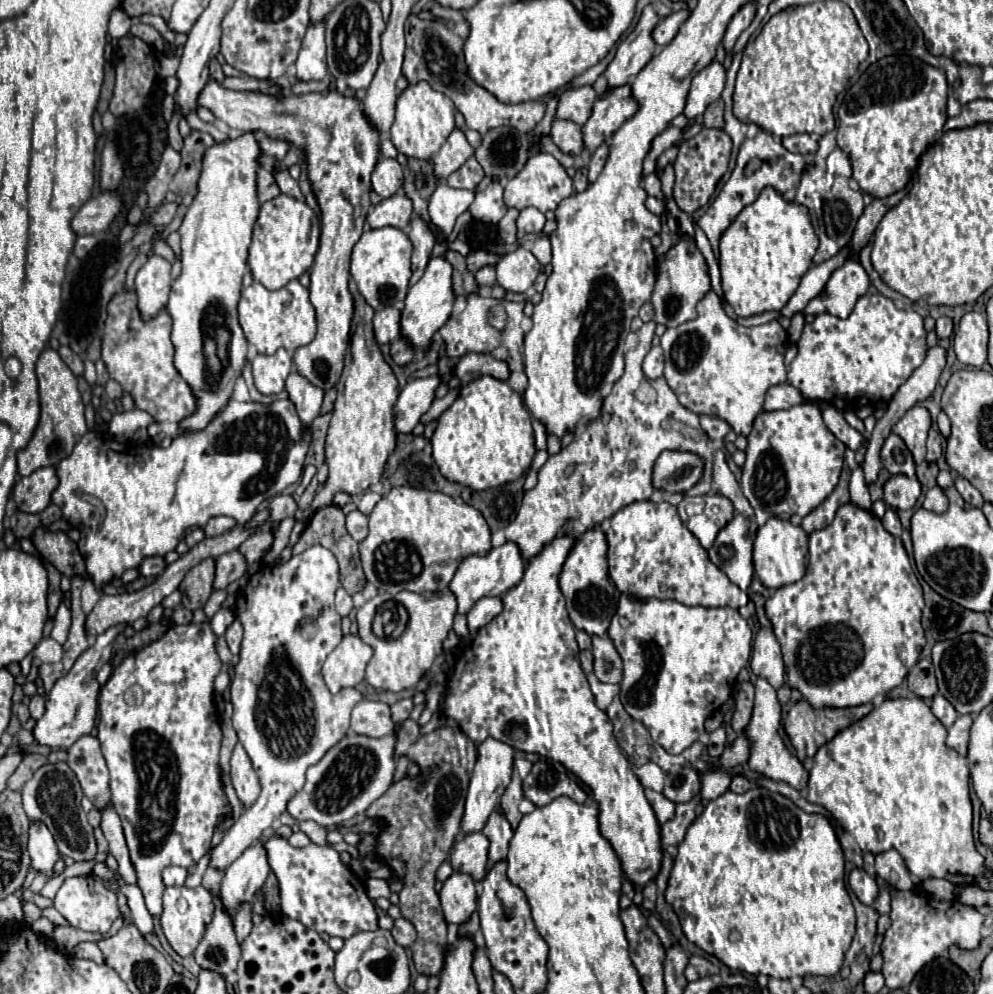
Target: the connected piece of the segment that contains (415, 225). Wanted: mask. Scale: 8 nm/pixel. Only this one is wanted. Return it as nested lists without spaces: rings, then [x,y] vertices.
[[[413,216],[411,218],[411,230],[409,230],[409,240],[413,244],[413,276],[411,276],[411,284],[415,284],[421,274],[425,272],[425,266],[431,258],[431,250],[435,244],[435,234],[431,230],[431,226],[421,218],[421,216]]]

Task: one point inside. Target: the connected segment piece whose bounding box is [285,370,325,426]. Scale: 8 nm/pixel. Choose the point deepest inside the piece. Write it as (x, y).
(307, 398)

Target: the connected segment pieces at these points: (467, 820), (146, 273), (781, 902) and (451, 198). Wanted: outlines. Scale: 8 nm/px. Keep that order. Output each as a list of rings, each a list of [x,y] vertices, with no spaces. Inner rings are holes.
[[[487,738],[485,742],[477,744],[477,764],[467,792],[463,832],[479,832],[485,826],[489,814],[499,804],[499,798],[505,792],[505,786],[509,784],[509,778],[513,774],[513,756],[515,756],[515,750],[505,742],[497,742],[495,738]]]
[[[151,256],[135,278],[137,308],[141,320],[155,318],[165,306],[171,288],[171,264],[161,256]]]
[[[751,788],[745,794],[735,794],[727,790],[723,796],[709,800],[703,808],[703,812],[695,818],[695,822],[689,826],[683,842],[679,844],[679,852],[675,856],[669,884],[665,890],[665,900],[671,904],[671,908],[677,912],[683,932],[687,940],[697,944],[707,954],[715,954],[725,966],[731,970],[741,970],[747,974],[767,974],[773,978],[793,978],[793,976],[835,976],[839,968],[843,966],[845,952],[853,940],[855,934],[855,910],[851,904],[851,898],[845,888],[845,862],[843,862],[843,850],[839,846],[839,838],[829,824],[825,816],[819,814],[807,814],[799,806],[795,806],[789,798],[781,794],[773,794],[765,788]]]
[[[439,182],[437,190],[429,200],[429,218],[437,232],[447,238],[453,232],[455,220],[469,208],[475,192],[463,188],[451,188],[445,182]]]

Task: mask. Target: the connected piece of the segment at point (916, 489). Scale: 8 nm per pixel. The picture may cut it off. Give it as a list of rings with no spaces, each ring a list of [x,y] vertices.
[[[903,474],[891,476],[891,480],[885,484],[885,502],[893,508],[909,510],[915,506],[919,496],[921,496],[919,480],[911,480]]]

